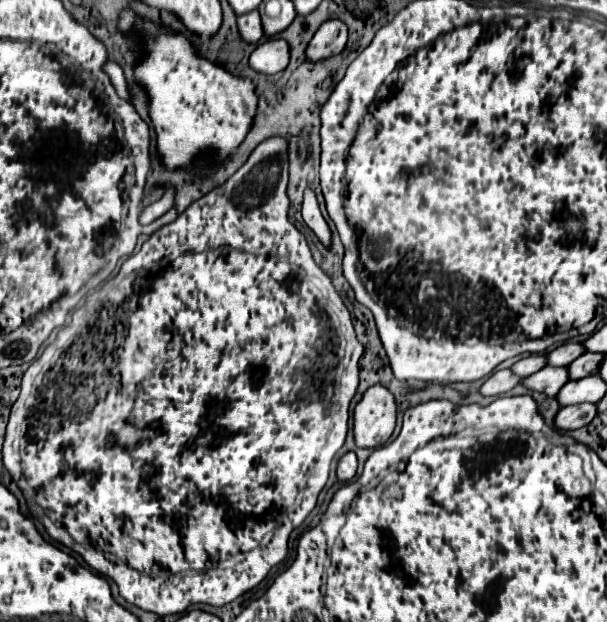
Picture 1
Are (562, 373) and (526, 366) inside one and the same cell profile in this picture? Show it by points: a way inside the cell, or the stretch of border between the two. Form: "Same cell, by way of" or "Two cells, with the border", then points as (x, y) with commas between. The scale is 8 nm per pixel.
Two cells, with the border (521, 379), (534, 375), (536, 372), (539, 372), (542, 368), (545, 368), (548, 365)

